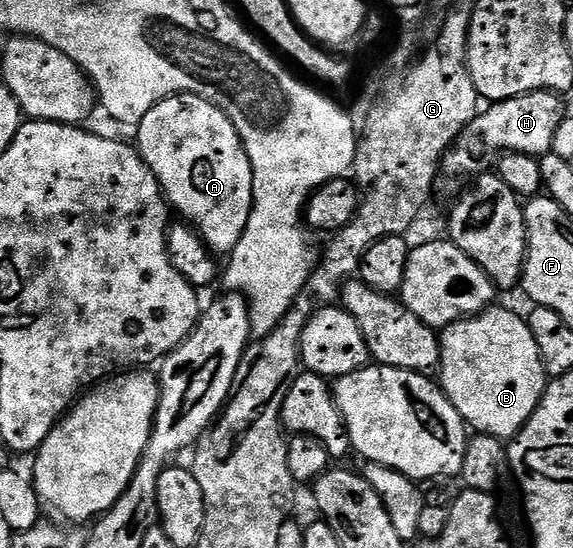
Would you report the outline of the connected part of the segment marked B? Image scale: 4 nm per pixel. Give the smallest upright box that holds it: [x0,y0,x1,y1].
[439,307,547,439]

